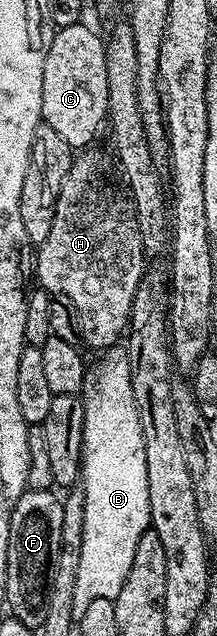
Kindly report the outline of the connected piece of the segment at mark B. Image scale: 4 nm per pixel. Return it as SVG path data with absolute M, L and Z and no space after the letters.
M124 346L107 349L104 356L96 364L96 369L89 371L86 376L86 387L82 392L84 402L84 454L82 457L82 487L84 489L84 521L82 522L82 562L78 566L78 578L74 582L74 610L73 617L86 614L86 606L94 602L94 598L115 600L126 582L126 574L130 574L130 566L134 566L134 550L138 546L138 538L149 531L150 518L150 490L146 482L146 442L142 438L142 421L138 418L138 402L134 402L134 386L130 386L130 362L128 349Z

